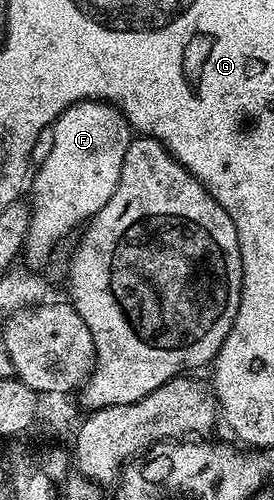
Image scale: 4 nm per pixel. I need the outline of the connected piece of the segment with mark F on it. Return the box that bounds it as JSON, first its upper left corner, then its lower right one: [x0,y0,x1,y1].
[24,99,132,263]

